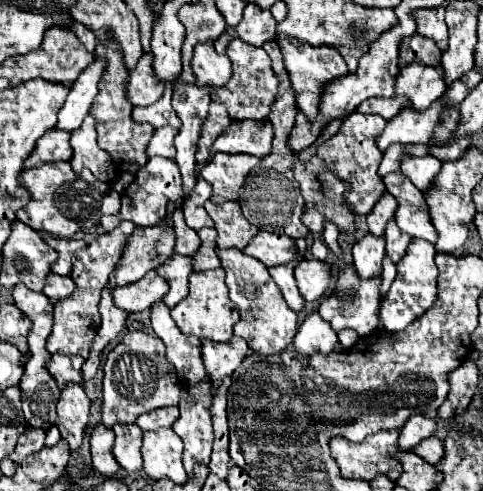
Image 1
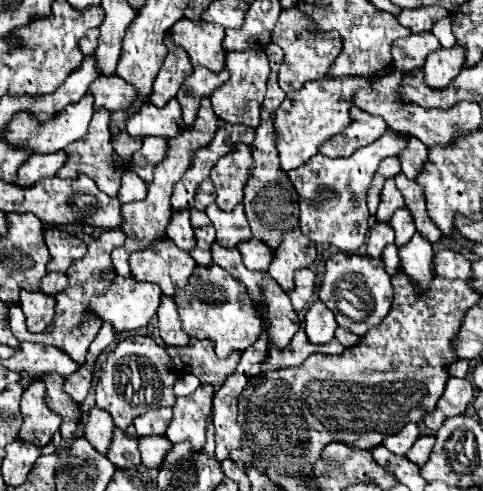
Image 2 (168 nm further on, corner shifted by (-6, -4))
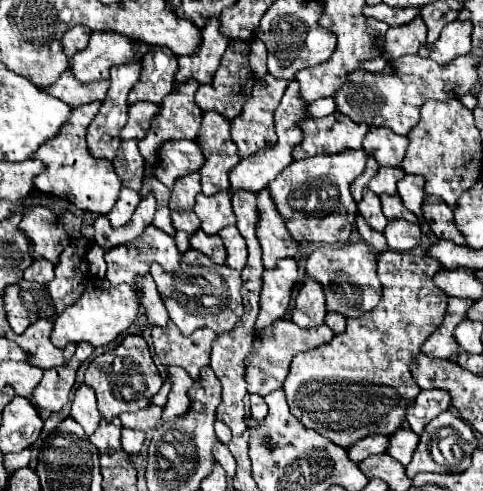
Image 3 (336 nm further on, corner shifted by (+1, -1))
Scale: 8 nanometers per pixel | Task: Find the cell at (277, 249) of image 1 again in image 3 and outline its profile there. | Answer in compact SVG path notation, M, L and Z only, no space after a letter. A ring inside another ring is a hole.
M225 227L219 231L225 249L227 249L227 261L225 265L229 265L231 269L241 271L245 267L245 257L247 257L247 249L245 249L245 241L241 237L241 233L237 233L237 227Z

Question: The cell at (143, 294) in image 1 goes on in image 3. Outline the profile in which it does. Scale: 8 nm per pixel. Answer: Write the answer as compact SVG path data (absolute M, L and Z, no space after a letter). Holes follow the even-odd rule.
M91 279L85 293L73 307L67 307L55 321L51 341L57 347L65 347L67 341L79 343L89 341L93 347L103 347L111 343L119 333L123 333L135 319L141 307L141 291L135 285L109 285L105 279Z

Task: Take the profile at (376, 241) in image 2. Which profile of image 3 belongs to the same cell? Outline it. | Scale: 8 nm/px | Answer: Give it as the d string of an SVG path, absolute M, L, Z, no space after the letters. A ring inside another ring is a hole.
M365 189L363 201L359 203L359 215L367 221L367 225L369 225L371 229L383 233L383 229L385 229L385 225L387 225L387 219L385 219L385 215L383 215L383 211L381 211L381 201L379 201L379 197L377 197L373 191L369 191L369 189Z

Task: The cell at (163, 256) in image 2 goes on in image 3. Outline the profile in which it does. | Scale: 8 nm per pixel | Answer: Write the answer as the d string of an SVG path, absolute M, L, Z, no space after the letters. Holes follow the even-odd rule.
M149 225L143 235L139 239L135 239L129 245L119 245L115 249L111 249L109 253L105 253L107 259L107 279L117 285L117 283L133 283L137 281L137 277L145 277L151 269L151 263L159 263L165 271L173 273L173 269L177 269L181 253L177 251L177 245L173 241L173 237L169 237L167 233L161 233L161 229Z

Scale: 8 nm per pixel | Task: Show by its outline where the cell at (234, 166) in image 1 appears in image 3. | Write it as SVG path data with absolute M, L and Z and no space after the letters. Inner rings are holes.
M215 111L203 113L197 141L205 153L205 165L199 171L205 195L229 191L229 169L241 161L241 157L237 157L237 145L233 145L229 137L229 125L231 123Z

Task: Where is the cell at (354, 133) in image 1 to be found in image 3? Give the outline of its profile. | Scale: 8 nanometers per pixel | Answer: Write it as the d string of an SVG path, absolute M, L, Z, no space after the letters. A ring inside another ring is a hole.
M331 113L321 119L301 121L303 141L295 147L293 157L305 159L319 153L335 155L345 149L359 149L365 133L369 133L369 125L361 125L349 121L343 113Z

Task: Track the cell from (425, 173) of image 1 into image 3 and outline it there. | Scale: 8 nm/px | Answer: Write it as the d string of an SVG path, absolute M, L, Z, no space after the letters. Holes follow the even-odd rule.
M371 127L363 139L363 149L369 151L379 161L379 165L401 167L407 143L409 141L405 135L397 135L391 129Z

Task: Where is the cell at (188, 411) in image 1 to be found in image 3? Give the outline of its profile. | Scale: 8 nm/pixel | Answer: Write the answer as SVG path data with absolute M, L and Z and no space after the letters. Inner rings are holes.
M177 367L167 369L167 373L173 377L173 389L165 405L163 421L173 421L173 417L185 417L185 413L189 413L189 385L193 385L193 379Z

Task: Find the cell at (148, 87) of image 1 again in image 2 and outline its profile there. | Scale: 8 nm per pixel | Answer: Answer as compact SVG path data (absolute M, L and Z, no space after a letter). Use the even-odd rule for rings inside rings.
M100 76L92 82L92 88L88 90L94 98L94 110L106 108L110 112L124 110L132 102L132 92L130 84L124 84L120 76Z

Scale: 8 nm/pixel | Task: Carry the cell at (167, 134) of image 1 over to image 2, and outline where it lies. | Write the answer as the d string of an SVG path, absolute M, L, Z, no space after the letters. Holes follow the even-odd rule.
M146 136L142 148L136 150L130 158L130 170L136 172L144 184L152 182L152 168L164 158L164 140L158 136Z

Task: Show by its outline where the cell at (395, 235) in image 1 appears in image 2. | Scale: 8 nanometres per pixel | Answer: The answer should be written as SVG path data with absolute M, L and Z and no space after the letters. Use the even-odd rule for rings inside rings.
M406 206L394 212L394 216L390 218L390 224L392 224L394 232L396 232L396 246L404 246L416 234L414 218L412 218L412 214L410 214L410 210Z

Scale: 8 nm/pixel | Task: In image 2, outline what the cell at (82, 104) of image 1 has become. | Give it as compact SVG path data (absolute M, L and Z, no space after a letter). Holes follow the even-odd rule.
M88 94L80 102L68 104L62 112L56 112L50 120L38 120L36 116L32 116L32 112L18 112L6 124L4 138L10 146L26 150L26 152L34 152L34 154L58 152L58 150L64 150L68 144L80 140L80 136L84 136L84 132L88 132L88 124L90 124L92 114L94 114L92 96L88 96Z

